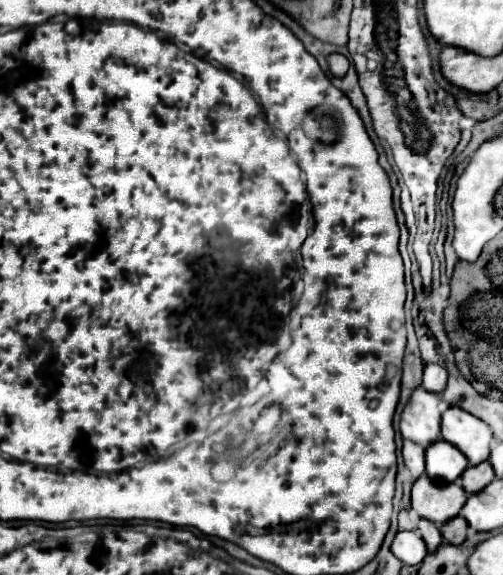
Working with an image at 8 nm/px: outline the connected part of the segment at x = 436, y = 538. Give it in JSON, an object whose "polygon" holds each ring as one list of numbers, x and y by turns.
{"polygon":[[418,519,418,533,422,535,422,539,426,541,426,545,428,545,428,551,432,553,432,551,436,551,438,549,438,545,442,543,442,535,440,535,440,529,434,525,434,523,430,523,428,519]]}

